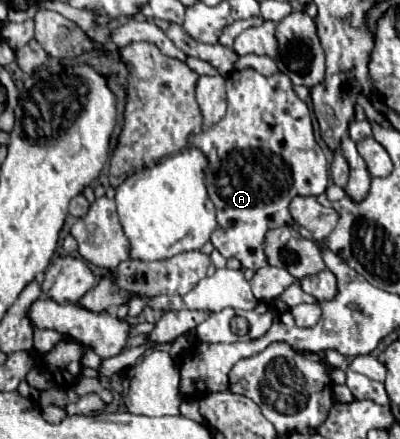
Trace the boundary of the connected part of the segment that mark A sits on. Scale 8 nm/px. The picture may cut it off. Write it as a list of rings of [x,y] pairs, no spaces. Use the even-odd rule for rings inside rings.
[[[253,69],[233,71],[233,73],[227,77],[227,115],[225,115],[215,127],[211,127],[211,129],[207,131],[207,135],[203,135],[203,133],[193,135],[193,137],[191,137],[191,143],[193,143],[197,149],[201,149],[201,151],[205,153],[207,161],[209,161],[209,165],[207,165],[207,169],[205,169],[205,185],[207,185],[207,191],[209,191],[211,201],[215,203],[215,209],[217,209],[217,223],[219,223],[219,227],[217,227],[217,229],[213,231],[213,235],[211,235],[211,243],[215,245],[215,249],[217,249],[223,257],[227,257],[227,259],[229,259],[229,257],[239,259],[241,265],[243,265],[243,269],[253,269],[253,271],[257,271],[257,269],[265,267],[265,265],[267,265],[267,255],[265,255],[265,235],[267,235],[267,231],[279,229],[279,227],[283,227],[283,225],[295,227],[295,221],[293,221],[293,217],[291,217],[291,213],[289,213],[289,203],[293,201],[293,197],[297,197],[297,195],[319,197],[321,193],[325,193],[327,183],[329,183],[329,163],[327,163],[327,159],[325,159],[321,147],[319,147],[317,141],[315,141],[315,135],[313,135],[313,121],[309,107],[305,105],[305,101],[301,101],[301,99],[295,95],[291,79],[287,79],[287,75],[283,75],[283,73],[275,73],[275,75],[271,75],[271,77],[267,79],[265,75],[261,75],[261,73],[253,71]]]

